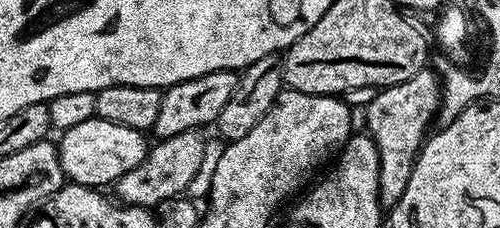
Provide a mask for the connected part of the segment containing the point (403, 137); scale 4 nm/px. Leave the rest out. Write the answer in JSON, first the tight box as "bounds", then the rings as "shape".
{"bounds":[364,68,444,207],"shape":[[[422,68],[416,75],[412,75],[412,79],[399,85],[379,88],[376,99],[364,109],[366,125],[370,128],[367,129],[369,136],[378,145],[378,196],[386,207],[393,207],[404,195],[414,164],[417,163],[422,146],[431,132],[430,124],[435,124],[438,116],[444,85],[439,74],[434,74],[430,69]]]}

